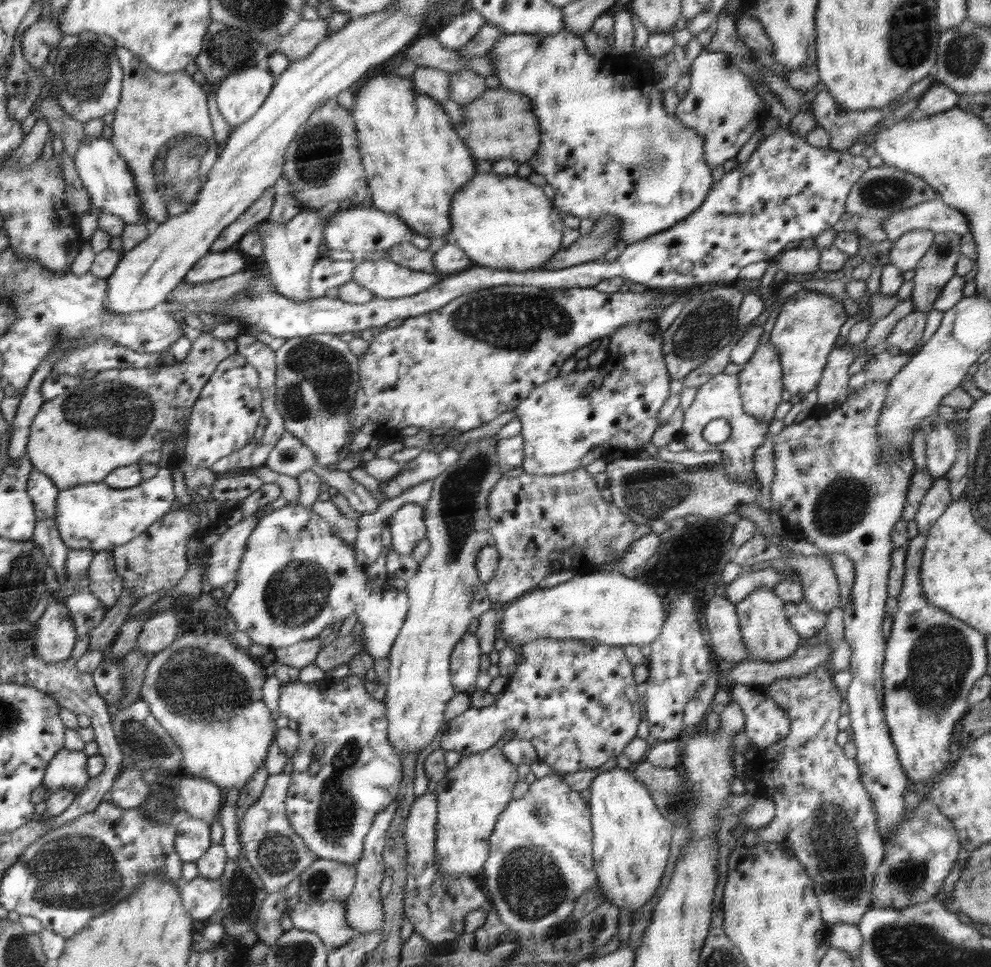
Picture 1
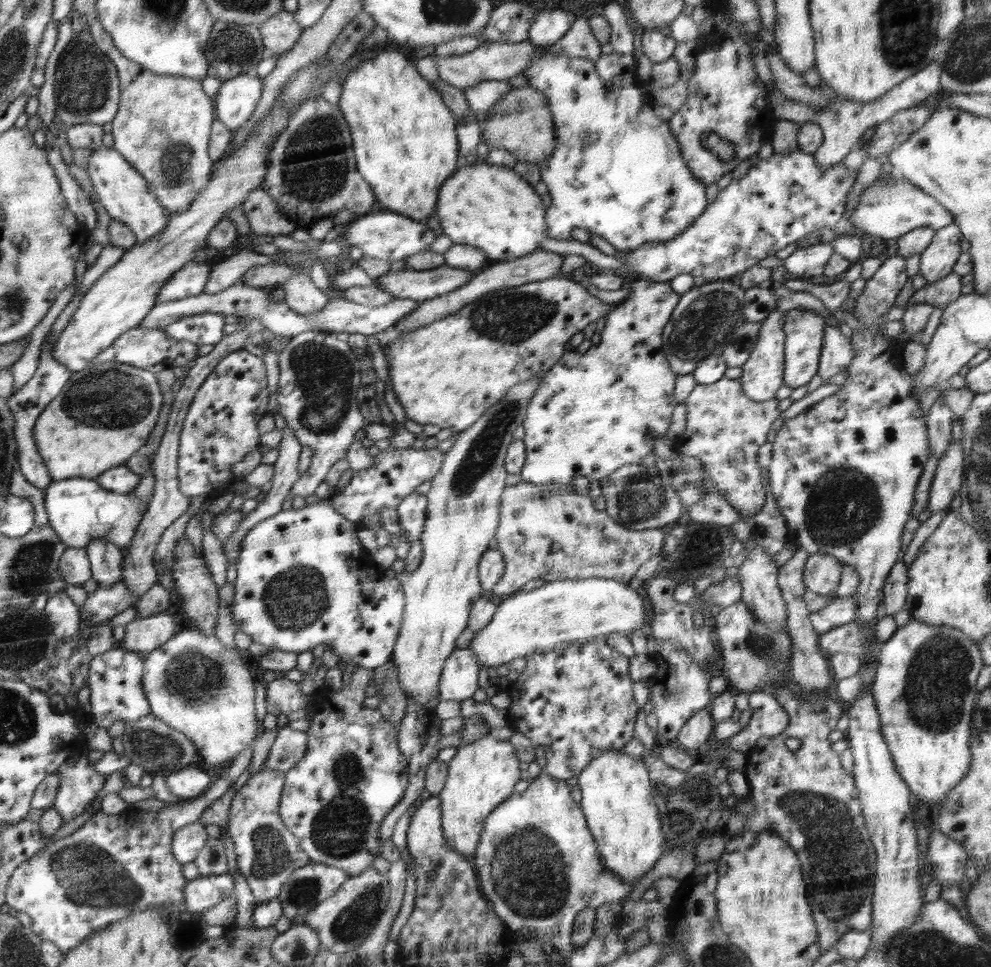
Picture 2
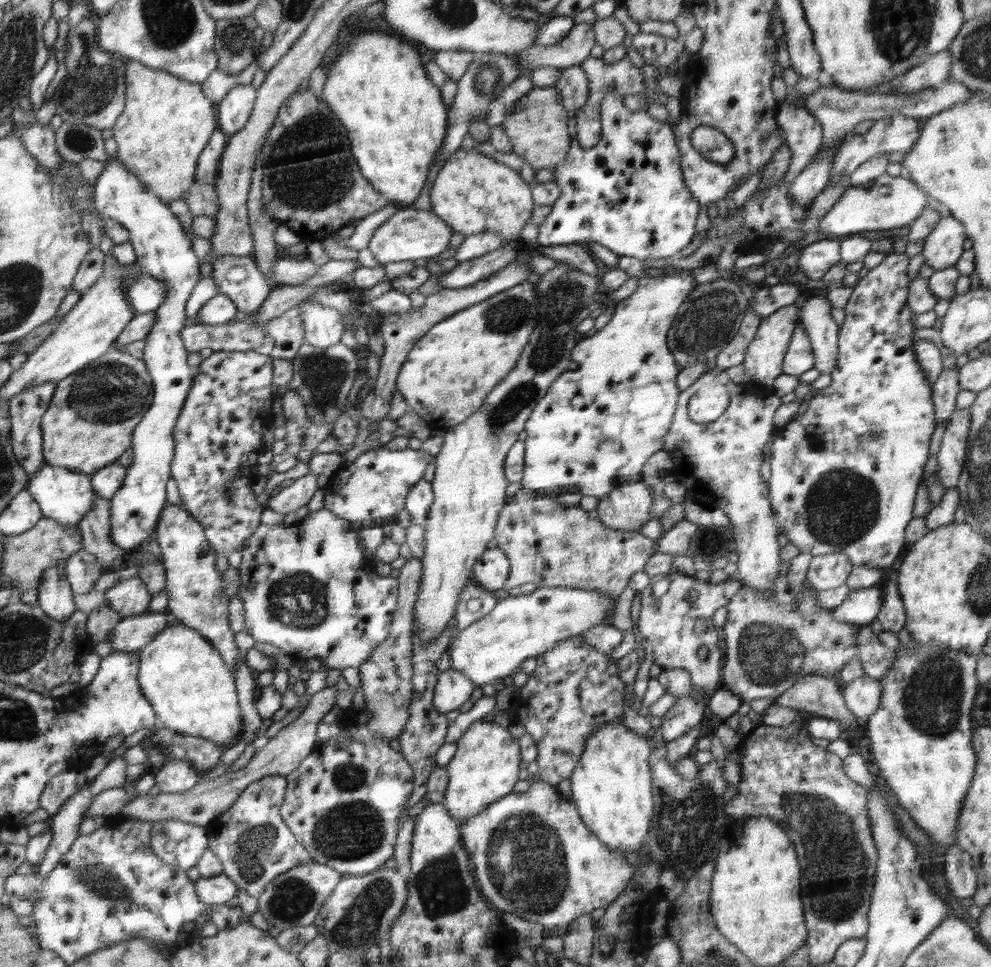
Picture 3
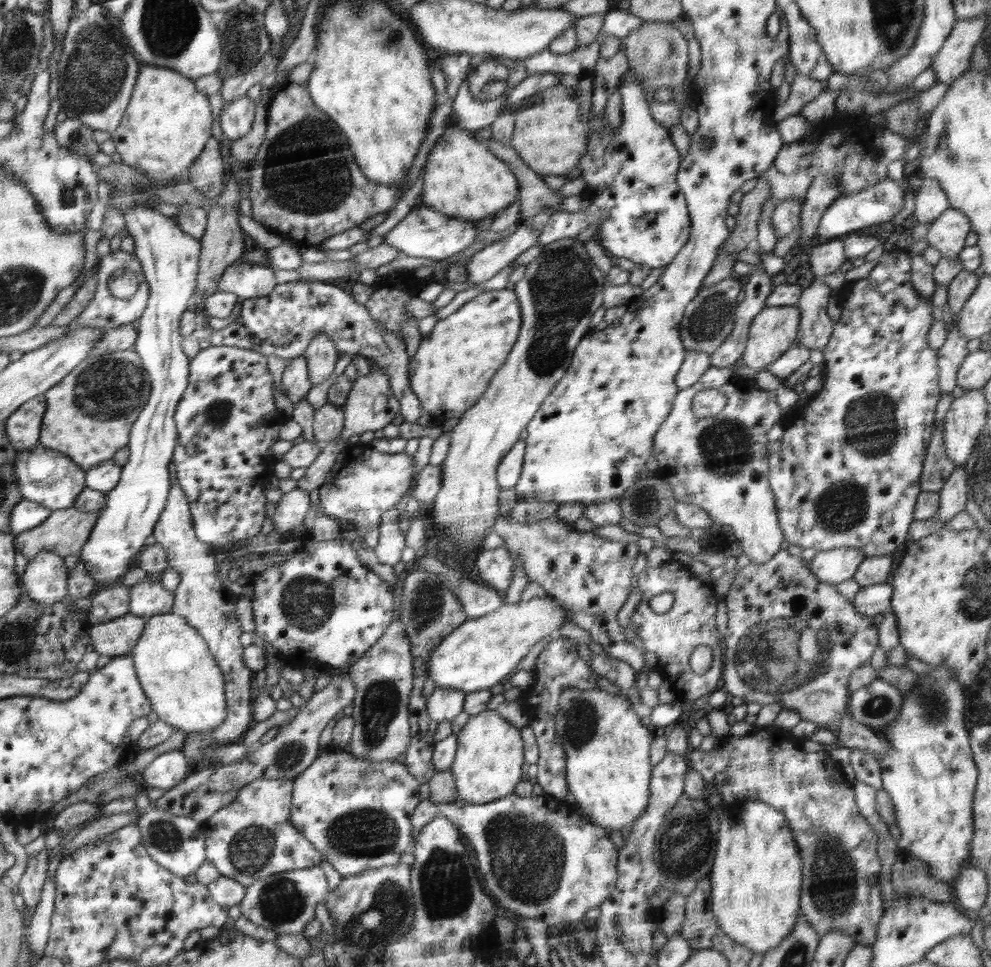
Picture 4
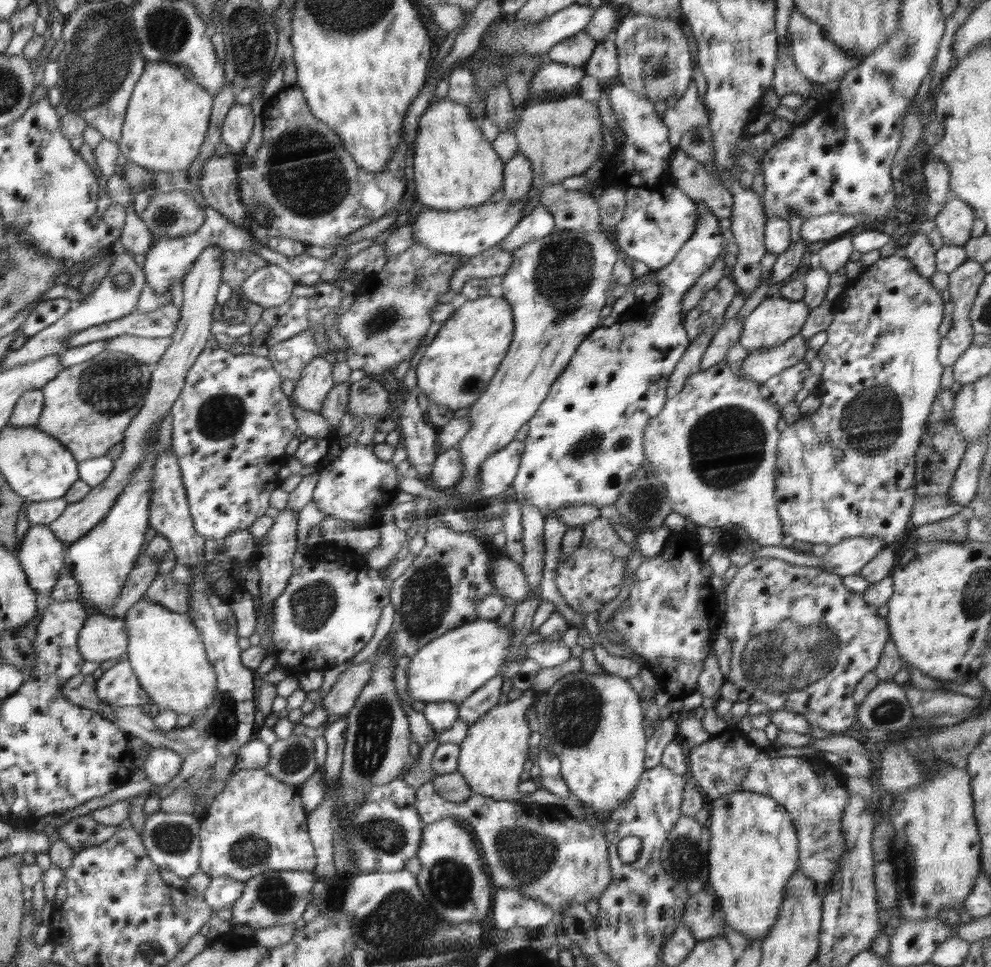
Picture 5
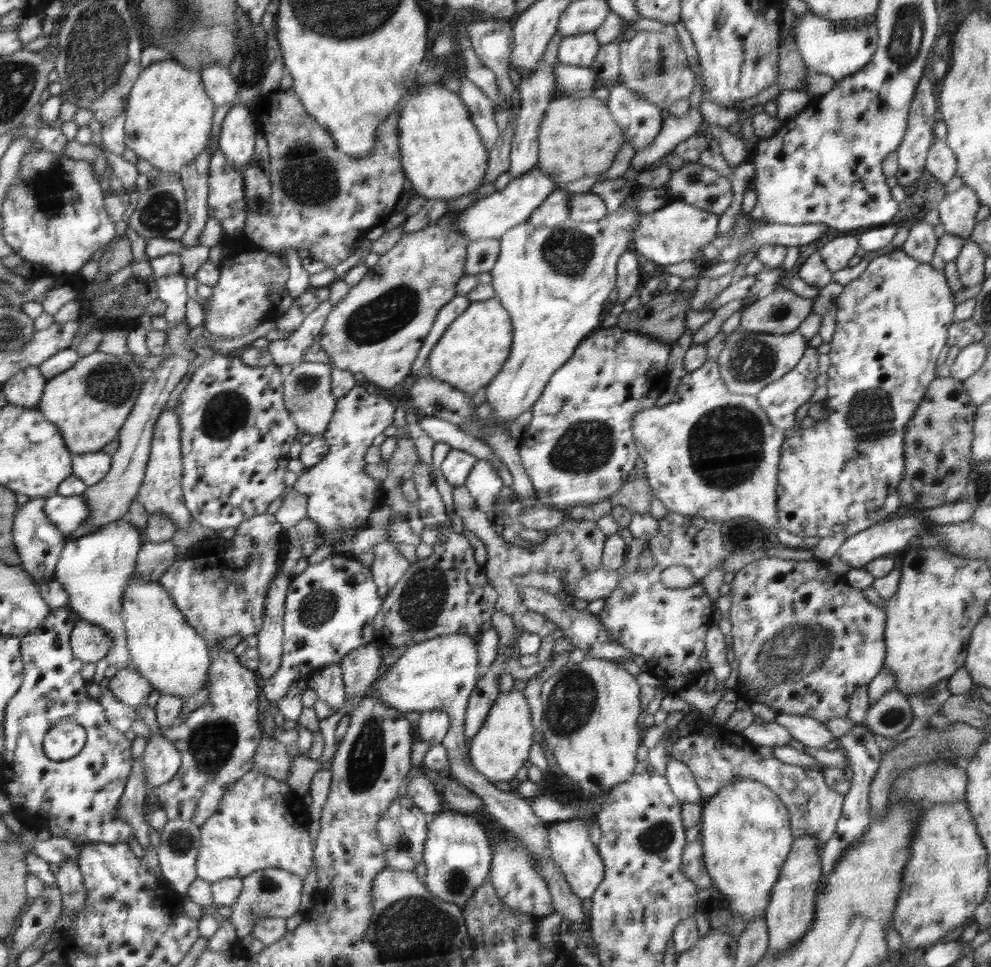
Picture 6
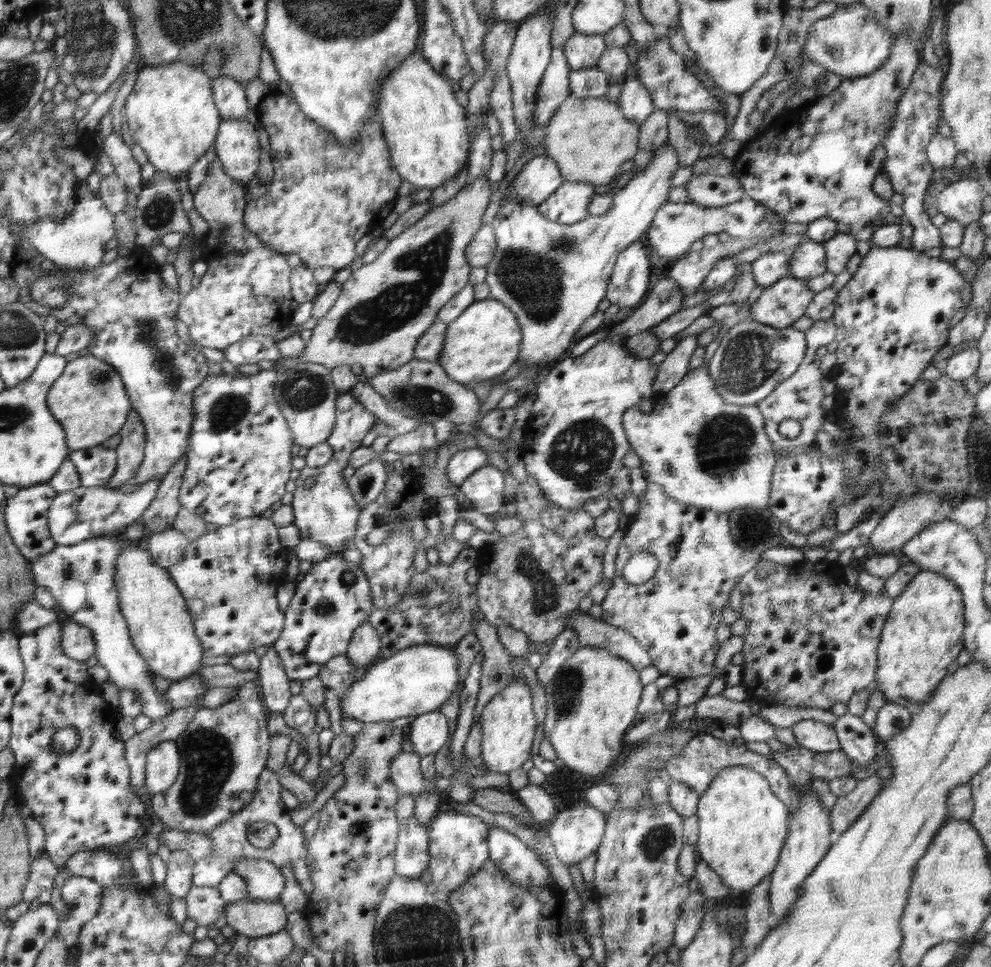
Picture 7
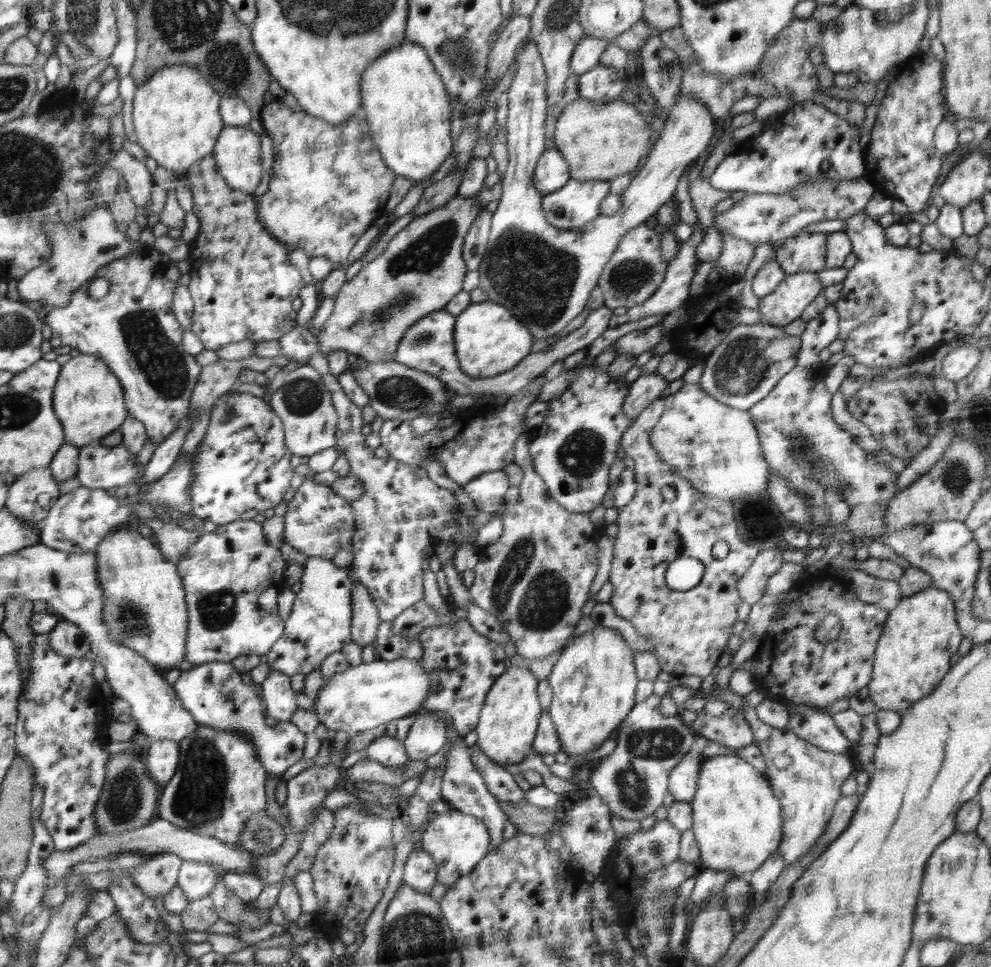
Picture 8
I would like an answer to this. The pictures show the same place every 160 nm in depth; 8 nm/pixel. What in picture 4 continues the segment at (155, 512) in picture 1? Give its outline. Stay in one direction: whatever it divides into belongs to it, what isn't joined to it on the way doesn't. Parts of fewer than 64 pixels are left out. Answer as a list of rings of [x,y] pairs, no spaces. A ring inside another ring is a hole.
[[[40,442],[29,449],[17,449],[17,488],[26,500],[45,505],[52,511],[61,511],[73,506],[76,496],[86,487],[85,471],[64,453],[45,447]]]

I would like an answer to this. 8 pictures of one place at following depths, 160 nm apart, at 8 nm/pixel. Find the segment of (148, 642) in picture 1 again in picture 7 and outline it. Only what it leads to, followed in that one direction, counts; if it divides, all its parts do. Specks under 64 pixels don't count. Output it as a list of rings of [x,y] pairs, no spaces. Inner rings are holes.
[[[66,619],[64,634],[61,640],[61,647],[73,660],[86,662],[86,660],[97,654],[93,630],[85,625]]]

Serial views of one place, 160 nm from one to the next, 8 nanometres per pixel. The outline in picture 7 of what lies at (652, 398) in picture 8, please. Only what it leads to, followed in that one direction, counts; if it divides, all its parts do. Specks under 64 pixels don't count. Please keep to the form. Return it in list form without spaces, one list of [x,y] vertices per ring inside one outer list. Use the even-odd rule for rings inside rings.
[[[687,335],[677,346],[667,354],[666,359],[659,364],[657,375],[652,381],[652,393],[668,394],[688,373],[690,356],[698,348],[697,337]]]

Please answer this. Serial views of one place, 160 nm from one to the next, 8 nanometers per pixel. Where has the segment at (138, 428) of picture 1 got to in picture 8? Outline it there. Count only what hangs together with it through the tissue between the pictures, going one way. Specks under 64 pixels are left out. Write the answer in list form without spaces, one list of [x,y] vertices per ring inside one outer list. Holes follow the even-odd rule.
[[[86,353],[72,357],[62,367],[61,378],[53,393],[53,408],[64,426],[65,442],[79,448],[97,443],[105,435],[118,430],[129,418],[120,378],[102,359]]]

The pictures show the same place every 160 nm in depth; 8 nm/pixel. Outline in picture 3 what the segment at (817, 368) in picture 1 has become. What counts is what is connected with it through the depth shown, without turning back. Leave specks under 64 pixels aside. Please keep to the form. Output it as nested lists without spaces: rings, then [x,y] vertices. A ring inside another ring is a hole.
[[[798,322],[783,358],[782,372],[797,377],[800,377],[804,372],[808,372],[814,364],[812,351],[804,327]]]

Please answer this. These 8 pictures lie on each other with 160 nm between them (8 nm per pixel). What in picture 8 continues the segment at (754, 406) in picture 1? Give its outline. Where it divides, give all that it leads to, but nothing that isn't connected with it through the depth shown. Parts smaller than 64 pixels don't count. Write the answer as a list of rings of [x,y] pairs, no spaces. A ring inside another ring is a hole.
[[[798,271],[786,275],[768,296],[760,298],[758,310],[763,316],[763,322],[783,327],[798,319],[821,292],[823,286],[818,273]]]

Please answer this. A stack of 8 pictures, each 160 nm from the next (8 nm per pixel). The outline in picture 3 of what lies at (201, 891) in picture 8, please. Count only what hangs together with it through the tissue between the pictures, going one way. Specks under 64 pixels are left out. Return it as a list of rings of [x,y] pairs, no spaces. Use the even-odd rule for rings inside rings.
[[[265,776],[252,784],[249,784],[242,794],[234,801],[234,804],[219,817],[221,829],[209,832],[207,848],[209,848],[222,863],[222,873],[237,883],[238,888],[246,890],[248,896],[258,898],[268,884],[278,876],[288,873],[298,865],[308,864],[313,860],[311,852],[299,840],[295,839],[289,825],[281,816],[281,805],[288,791],[288,777]]]

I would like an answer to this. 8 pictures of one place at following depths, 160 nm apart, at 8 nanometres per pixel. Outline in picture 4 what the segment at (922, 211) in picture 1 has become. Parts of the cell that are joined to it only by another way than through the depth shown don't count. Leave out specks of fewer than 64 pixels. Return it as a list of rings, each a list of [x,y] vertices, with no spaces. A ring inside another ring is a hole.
[[[890,178],[880,183],[870,185],[864,191],[839,197],[828,210],[824,211],[817,226],[817,234],[834,239],[837,236],[850,234],[854,230],[861,230],[870,225],[877,225],[890,220],[904,206],[904,191],[900,189],[899,182]]]

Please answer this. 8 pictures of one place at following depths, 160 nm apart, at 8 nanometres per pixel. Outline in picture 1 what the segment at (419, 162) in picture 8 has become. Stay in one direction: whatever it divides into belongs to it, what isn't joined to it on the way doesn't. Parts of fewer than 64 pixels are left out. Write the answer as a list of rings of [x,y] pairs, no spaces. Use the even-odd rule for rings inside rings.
[[[476,174],[466,186],[462,186],[451,200],[449,218],[451,229],[449,241],[470,258],[473,266],[490,267],[500,270],[526,272],[542,270],[552,256],[562,250],[562,234],[566,229],[561,214],[553,202],[544,195],[543,188],[531,184],[528,179],[517,175],[502,176],[494,174]]]

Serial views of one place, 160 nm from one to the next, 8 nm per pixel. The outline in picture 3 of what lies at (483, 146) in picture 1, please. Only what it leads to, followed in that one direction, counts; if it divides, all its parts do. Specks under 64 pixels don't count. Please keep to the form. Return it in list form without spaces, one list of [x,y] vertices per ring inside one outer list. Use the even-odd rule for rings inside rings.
[[[534,87],[522,104],[515,104],[514,111],[502,123],[502,130],[511,140],[513,153],[524,158],[535,170],[552,169],[564,163],[570,149],[568,114],[562,104],[562,95],[556,87]]]

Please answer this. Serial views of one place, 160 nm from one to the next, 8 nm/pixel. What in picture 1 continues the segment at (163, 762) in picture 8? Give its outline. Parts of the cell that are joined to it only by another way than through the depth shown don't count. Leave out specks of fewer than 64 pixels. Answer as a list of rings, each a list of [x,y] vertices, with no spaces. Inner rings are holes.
[[[186,772],[178,782],[178,800],[182,809],[192,818],[200,819],[208,824],[220,820],[218,810],[222,804],[222,790],[214,781],[190,776]]]

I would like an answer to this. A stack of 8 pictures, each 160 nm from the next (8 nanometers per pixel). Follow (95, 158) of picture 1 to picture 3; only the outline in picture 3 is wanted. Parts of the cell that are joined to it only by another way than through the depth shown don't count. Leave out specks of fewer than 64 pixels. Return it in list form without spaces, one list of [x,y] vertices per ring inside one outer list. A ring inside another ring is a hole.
[[[109,156],[102,174],[94,184],[94,206],[105,219],[117,220],[128,229],[135,262],[141,270],[167,282],[169,286],[164,302],[155,310],[154,324],[144,340],[143,360],[153,382],[153,402],[133,432],[133,459],[125,482],[109,500],[110,538],[125,552],[132,546],[136,548],[155,532],[159,514],[167,502],[166,482],[172,477],[172,462],[176,451],[175,427],[193,382],[188,353],[179,334],[188,326],[185,304],[201,279],[200,263],[190,238],[180,225],[180,220],[170,211],[169,205],[149,190],[141,178],[124,167],[116,156]]]

